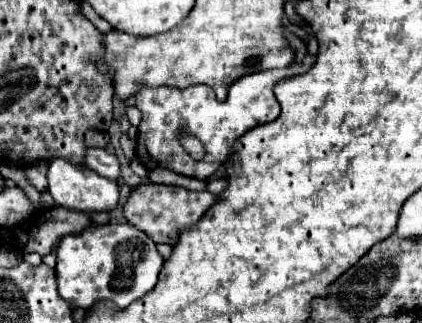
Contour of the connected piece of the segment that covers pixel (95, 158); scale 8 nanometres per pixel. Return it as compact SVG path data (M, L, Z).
M87 149L85 165L89 169L93 169L97 175L113 179L113 181L117 181L119 175L121 175L119 159L115 155L111 155L111 153L107 153L105 149Z

